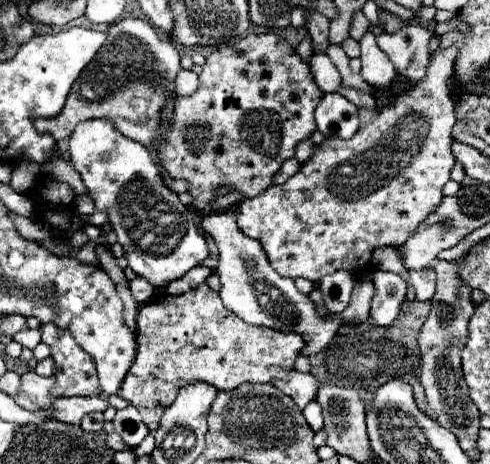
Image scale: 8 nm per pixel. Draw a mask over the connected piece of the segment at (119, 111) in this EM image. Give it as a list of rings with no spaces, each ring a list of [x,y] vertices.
[[[132,16],[122,18],[108,28],[106,42],[78,76],[72,92],[68,94],[64,112],[56,116],[56,120],[36,120],[36,128],[52,134],[56,140],[64,140],[72,134],[78,122],[108,118],[124,136],[144,146],[158,146],[162,110],[166,98],[176,94],[176,76],[182,70],[180,58],[182,54],[176,46],[160,36],[150,22]]]

